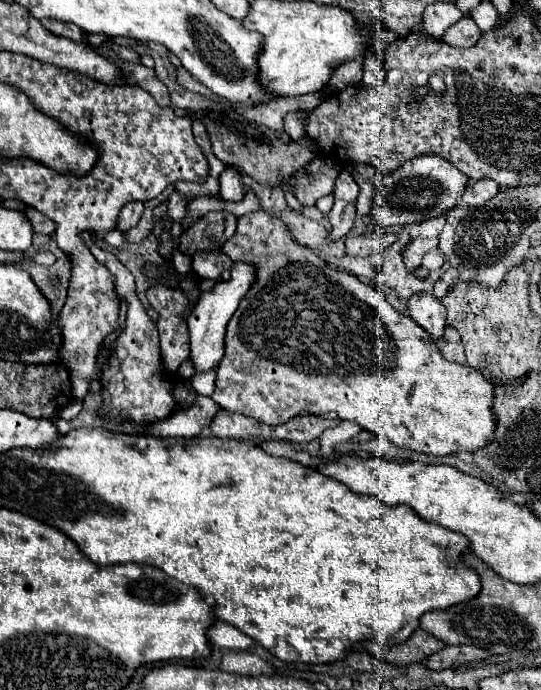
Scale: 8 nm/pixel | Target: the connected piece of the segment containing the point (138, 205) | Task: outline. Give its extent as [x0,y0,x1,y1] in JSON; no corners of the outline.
[117,202,143,232]

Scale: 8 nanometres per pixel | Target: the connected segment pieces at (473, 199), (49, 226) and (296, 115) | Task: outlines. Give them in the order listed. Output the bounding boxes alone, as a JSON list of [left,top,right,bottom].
[[461,180,499,206],[25,207,55,236],[284,111,305,141]]

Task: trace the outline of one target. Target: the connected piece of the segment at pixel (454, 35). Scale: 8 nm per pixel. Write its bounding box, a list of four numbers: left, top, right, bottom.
[443,18,481,48]

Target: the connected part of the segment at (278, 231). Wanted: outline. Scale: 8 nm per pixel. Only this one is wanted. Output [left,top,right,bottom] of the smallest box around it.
[211,212,495,456]

